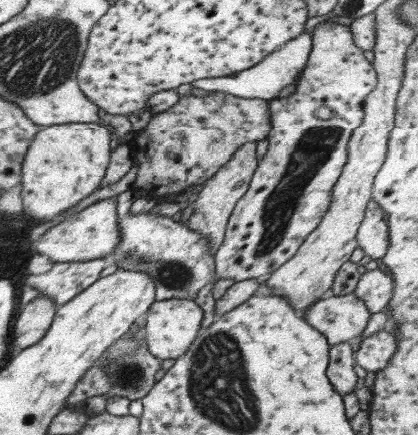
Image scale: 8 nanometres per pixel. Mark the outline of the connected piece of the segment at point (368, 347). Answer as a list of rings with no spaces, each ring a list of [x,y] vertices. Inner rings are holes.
[[[391,329],[382,330],[361,342],[356,362],[364,370],[378,372],[388,366],[397,349],[397,340]]]

